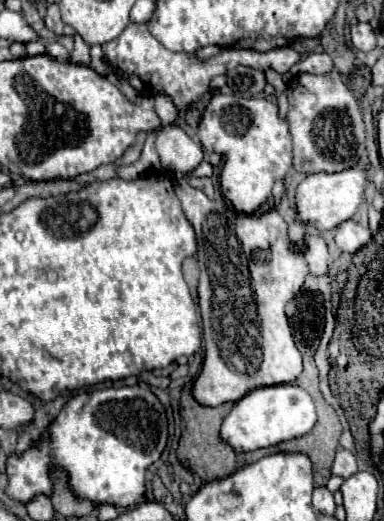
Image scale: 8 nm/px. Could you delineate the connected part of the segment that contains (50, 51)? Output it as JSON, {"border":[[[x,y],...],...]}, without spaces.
{"border":[[[58,42],[48,44],[48,46],[46,46],[46,54],[48,54],[50,58],[58,60],[58,62],[72,62],[72,60],[70,60],[70,52],[68,52],[62,44],[58,44]]]}

